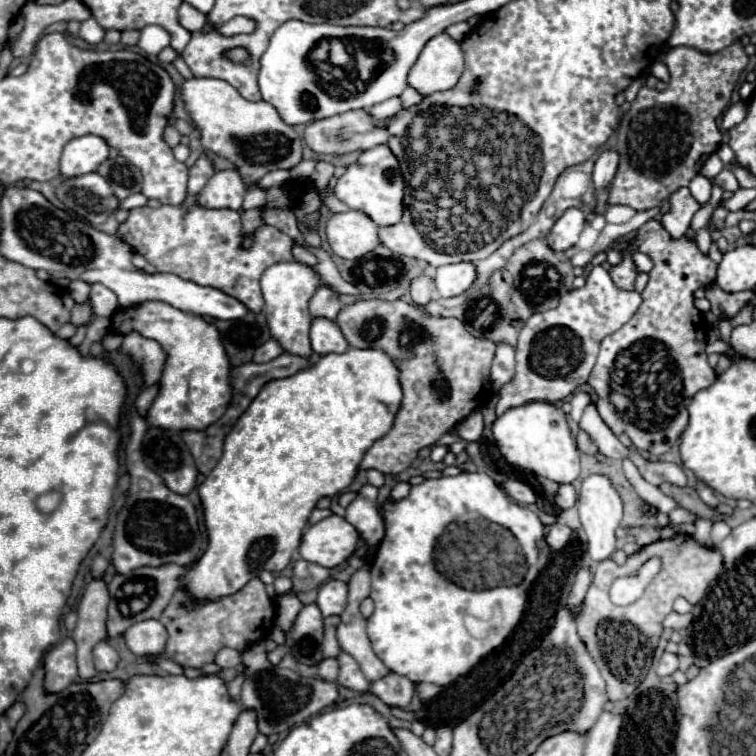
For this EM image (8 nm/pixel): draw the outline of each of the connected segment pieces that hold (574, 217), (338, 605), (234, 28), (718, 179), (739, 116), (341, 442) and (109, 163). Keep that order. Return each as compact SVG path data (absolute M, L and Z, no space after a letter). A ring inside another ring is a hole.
M569 208L551 228L547 234L549 248L555 252L565 252L567 248L575 246L579 240L579 234L585 226L585 214L577 208Z
M327 580L319 588L319 598L317 606L323 616L331 614L341 614L347 606L347 582L341 580Z
M237 16L237 18L229 20L227 24L219 26L219 32L221 32L221 34L225 34L225 36L233 36L233 34L245 34L245 32L253 32L253 28L255 28L253 20Z
M721 170L715 178L713 178L713 184L717 184L717 186L721 186L723 190L727 190L727 192L735 192L735 190L739 190L739 184L737 184L737 178L733 176L733 172L731 170Z
M741 100L741 102L737 102L737 104L731 104L731 106L727 108L727 112L723 114L721 132L725 132L725 130L729 130L731 126L739 124L739 122L745 118L745 114L747 114L747 104L745 104L743 100Z
M349 348L345 354L325 354L315 364L311 364L305 370L299 370L297 374L293 374L289 378L269 380L261 388L261 392L255 396L255 400L249 404L249 408L241 414L241 418L237 420L233 430L227 434L221 460L211 470L211 474L205 478L205 482L199 486L199 496L201 496L201 502L203 502L203 508L205 508L205 524L207 524L209 544L207 544L205 554L189 568L189 572L183 578L183 586L189 588L193 600L209 600L209 598L223 598L223 596L235 594L251 578L257 578L263 570L271 570L271 572L279 574L283 568L287 568L287 564L297 554L303 528L307 526L309 514L313 512L315 504L325 496L333 498L335 494L339 494L341 490L345 490L353 482L365 452L371 448L371 444L375 440L383 438L391 430L395 414L397 414L399 406L401 406L401 398L403 398L403 392L401 392L401 384L399 384L399 368L393 364L391 356L387 352L383 352L383 350L379 350L379 348L365 348L365 350Z
M117 156L113 160L105 160L97 170L113 188L113 194L117 194L119 200L135 194L141 190L141 170L133 164L129 164L125 158Z

